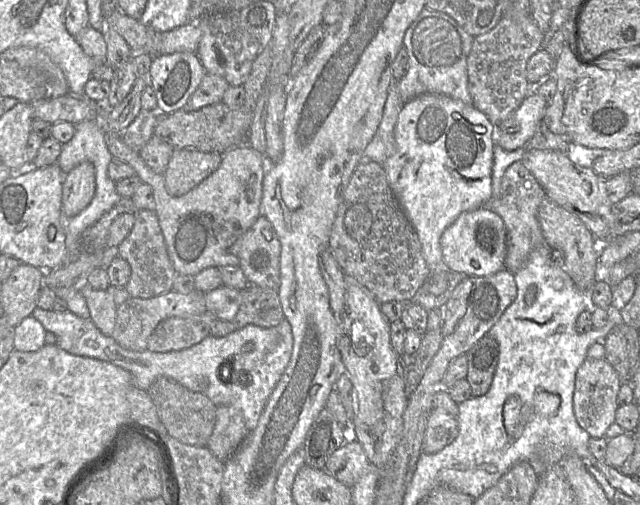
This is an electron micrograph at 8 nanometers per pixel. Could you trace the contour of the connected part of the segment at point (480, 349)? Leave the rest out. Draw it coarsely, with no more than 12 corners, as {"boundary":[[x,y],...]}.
{"boundary":[[487,333],[467,351],[472,396],[488,392],[499,344]]}

